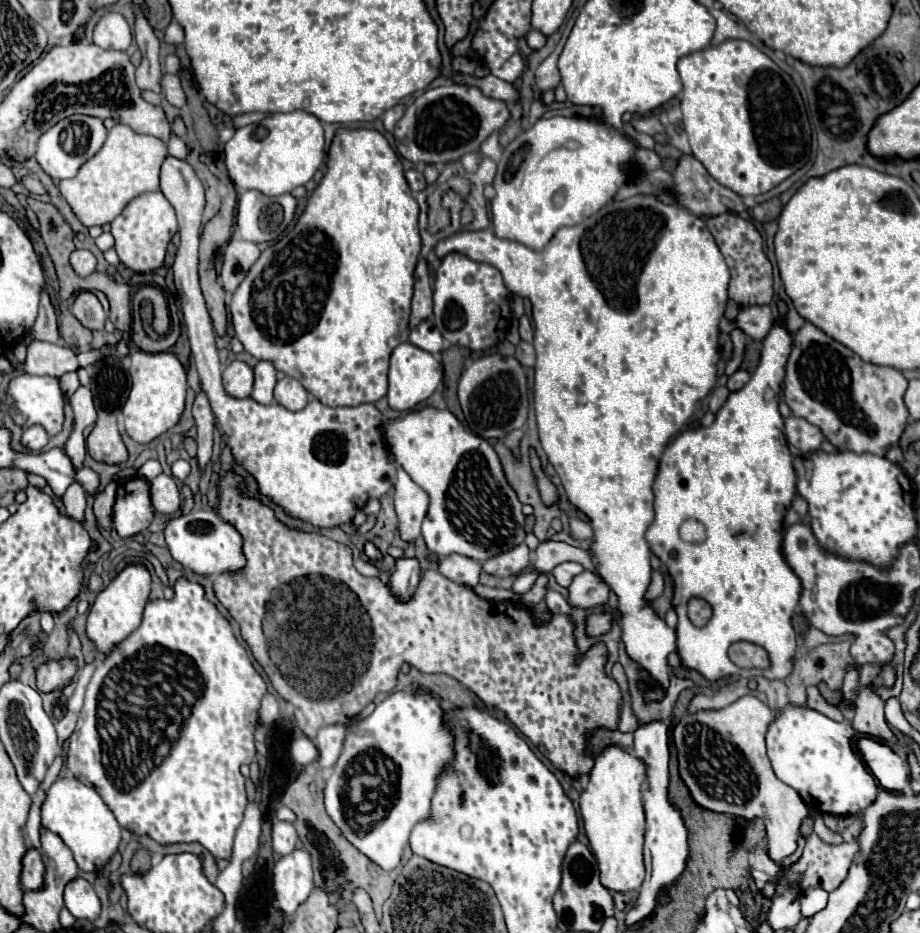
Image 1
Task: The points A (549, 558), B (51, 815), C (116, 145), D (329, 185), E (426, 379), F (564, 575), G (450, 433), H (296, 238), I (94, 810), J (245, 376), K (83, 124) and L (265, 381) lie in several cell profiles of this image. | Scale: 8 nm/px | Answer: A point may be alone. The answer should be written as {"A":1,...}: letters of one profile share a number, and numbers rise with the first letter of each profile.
{"A":1,"B":2,"C":3,"D":4,"E":5,"F":6,"G":7,"H":4,"I":2,"J":8,"K":9,"L":10}

